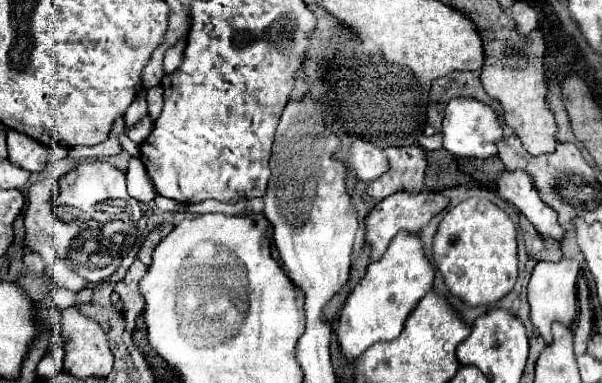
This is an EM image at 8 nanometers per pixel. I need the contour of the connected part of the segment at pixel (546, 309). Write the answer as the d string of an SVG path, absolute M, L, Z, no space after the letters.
M561 258L559 262L537 262L531 282L529 282L529 306L531 306L531 320L533 326L539 330L539 334L545 338L547 344L551 344L551 324L561 322L565 326L571 326L577 318L577 274L579 274L579 262L571 258Z

